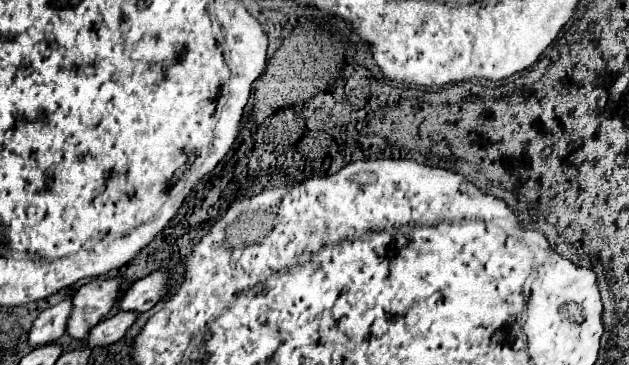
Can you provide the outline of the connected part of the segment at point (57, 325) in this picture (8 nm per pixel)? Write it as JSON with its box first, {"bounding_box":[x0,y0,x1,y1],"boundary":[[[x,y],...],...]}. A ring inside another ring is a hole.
{"bounding_box":[28,300,72,346],"boundary":[[[62,300],[56,306],[46,308],[34,320],[34,324],[30,328],[30,334],[28,334],[28,342],[32,346],[56,342],[60,336],[64,336],[70,314],[72,314],[72,300]]]}

